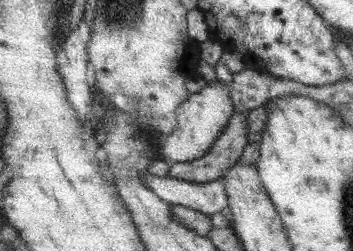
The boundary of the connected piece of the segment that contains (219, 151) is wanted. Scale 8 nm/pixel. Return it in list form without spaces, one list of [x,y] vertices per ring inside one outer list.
[[[235,113],[204,157],[170,164],[169,175],[197,183],[222,178],[224,171],[243,156],[243,150],[249,143],[248,135],[246,115]]]

